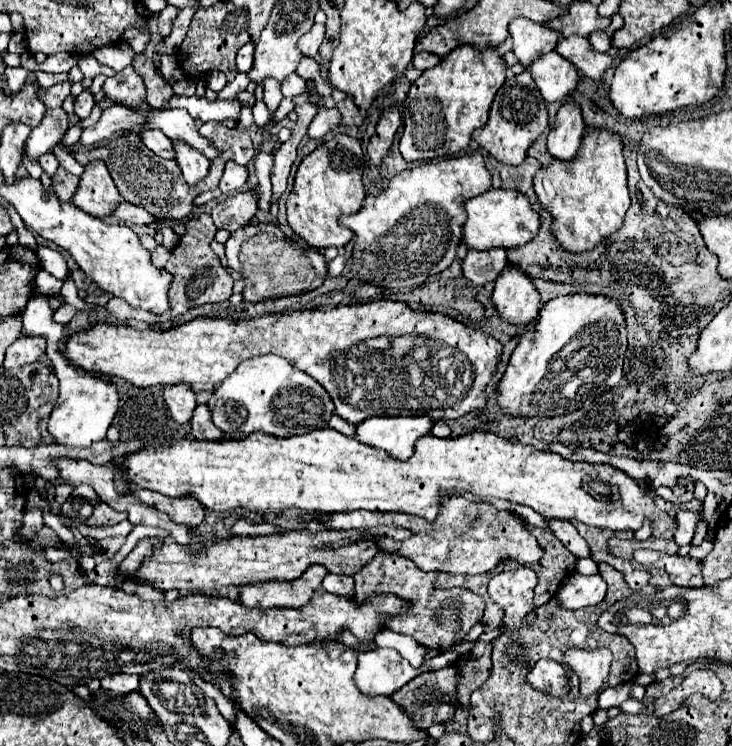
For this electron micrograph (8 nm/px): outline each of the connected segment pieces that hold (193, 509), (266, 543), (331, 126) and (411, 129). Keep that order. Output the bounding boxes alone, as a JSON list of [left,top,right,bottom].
[[136,490,205,526],[138,532,382,592],[308,90,340,138],[400,48,506,162]]

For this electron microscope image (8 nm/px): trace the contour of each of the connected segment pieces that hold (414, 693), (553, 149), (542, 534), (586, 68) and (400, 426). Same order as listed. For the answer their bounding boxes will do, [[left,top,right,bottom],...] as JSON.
[[392,666,460,730],[548,102,584,162],[528,526,576,604],[556,36,614,80],[354,416,432,460]]

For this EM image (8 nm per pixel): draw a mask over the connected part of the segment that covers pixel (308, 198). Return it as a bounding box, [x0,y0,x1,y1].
[286,134,364,248]

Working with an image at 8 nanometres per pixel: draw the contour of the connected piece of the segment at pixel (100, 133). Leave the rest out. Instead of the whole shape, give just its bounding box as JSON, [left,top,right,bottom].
[80,104,144,148]

